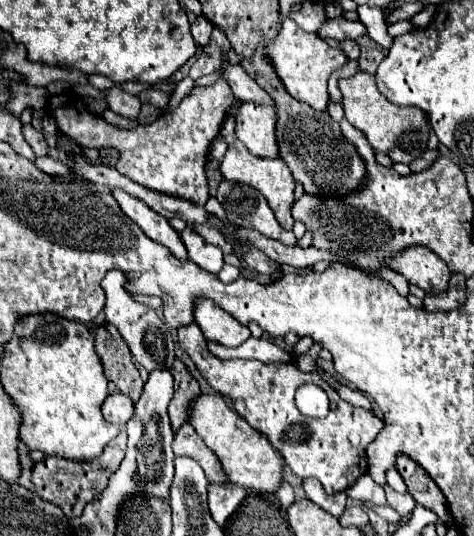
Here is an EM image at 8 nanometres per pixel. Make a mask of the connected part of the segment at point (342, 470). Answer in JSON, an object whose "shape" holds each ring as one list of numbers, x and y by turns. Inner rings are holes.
{"shape":[[190,323,188,327,178,327,180,347,192,357,200,373,208,379,210,387,222,395,232,397,234,407,240,417,244,417,256,431,268,437,268,441,282,453,286,465,302,479,316,477,328,495,348,489,360,475,366,473,364,447,384,429,384,421,364,407,354,407,338,397,334,389,324,383,324,391,330,399,330,413,324,419,306,417,298,411,294,395,304,383,320,383,316,373,302,373,292,363,260,363,246,359,220,361,206,349,206,339]]}

